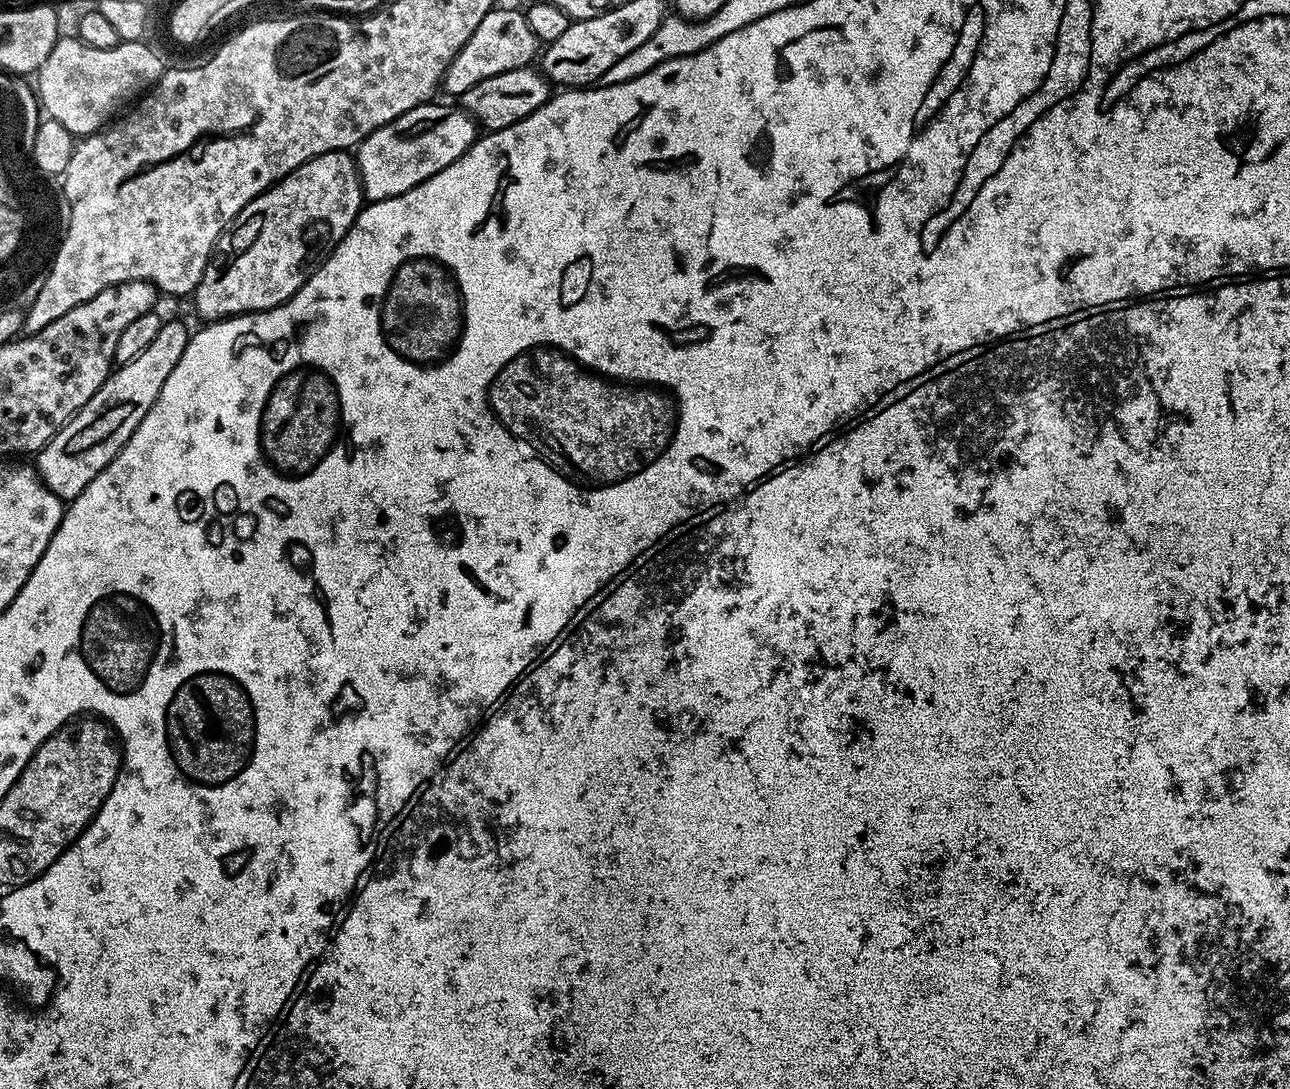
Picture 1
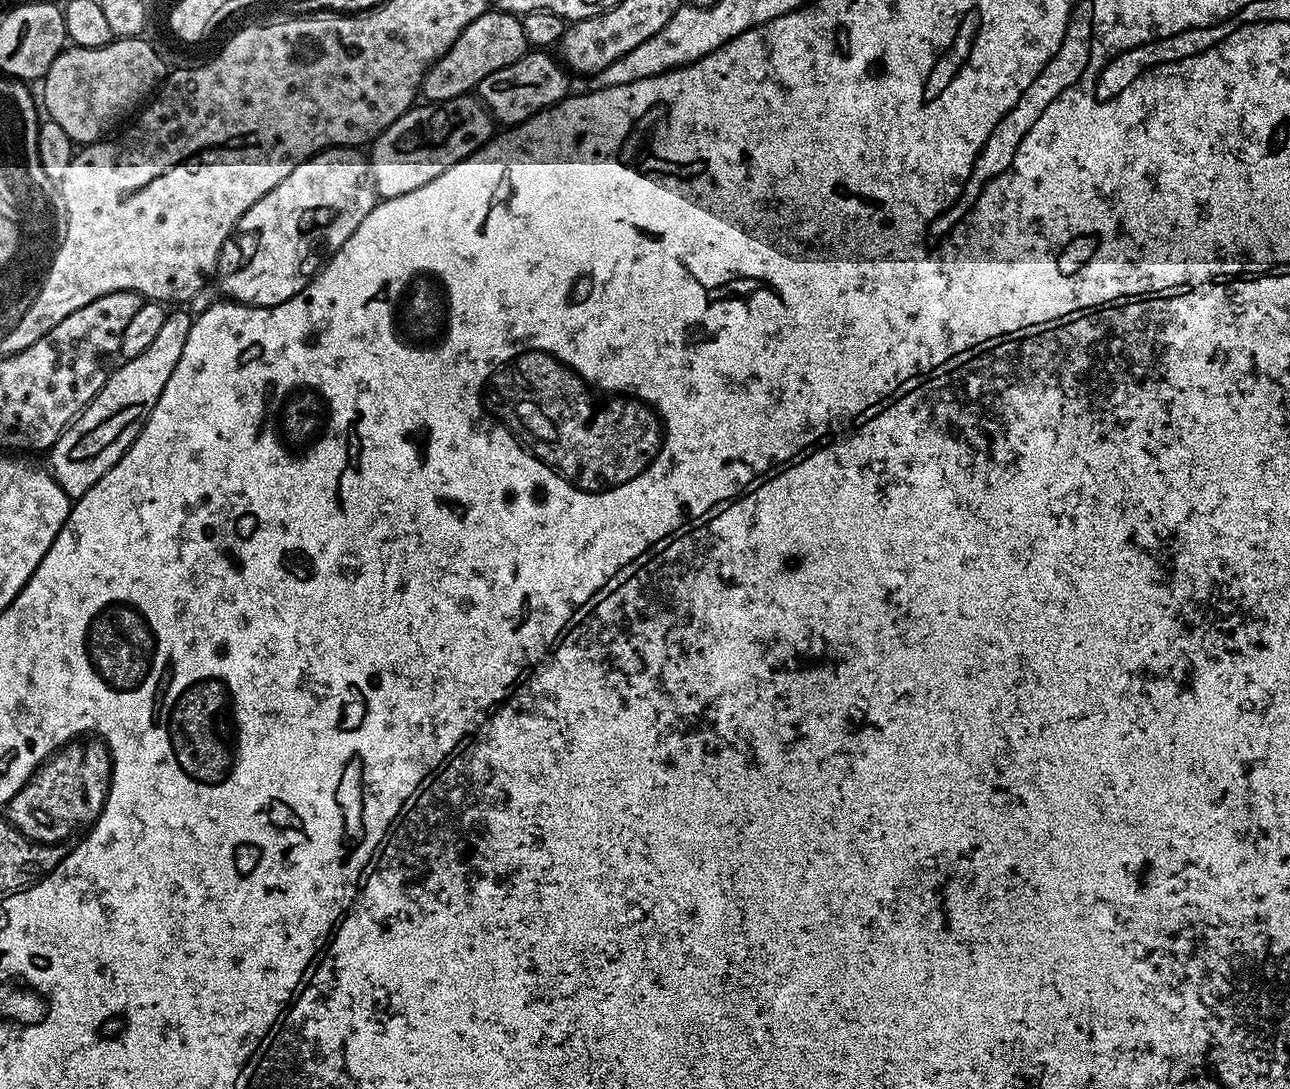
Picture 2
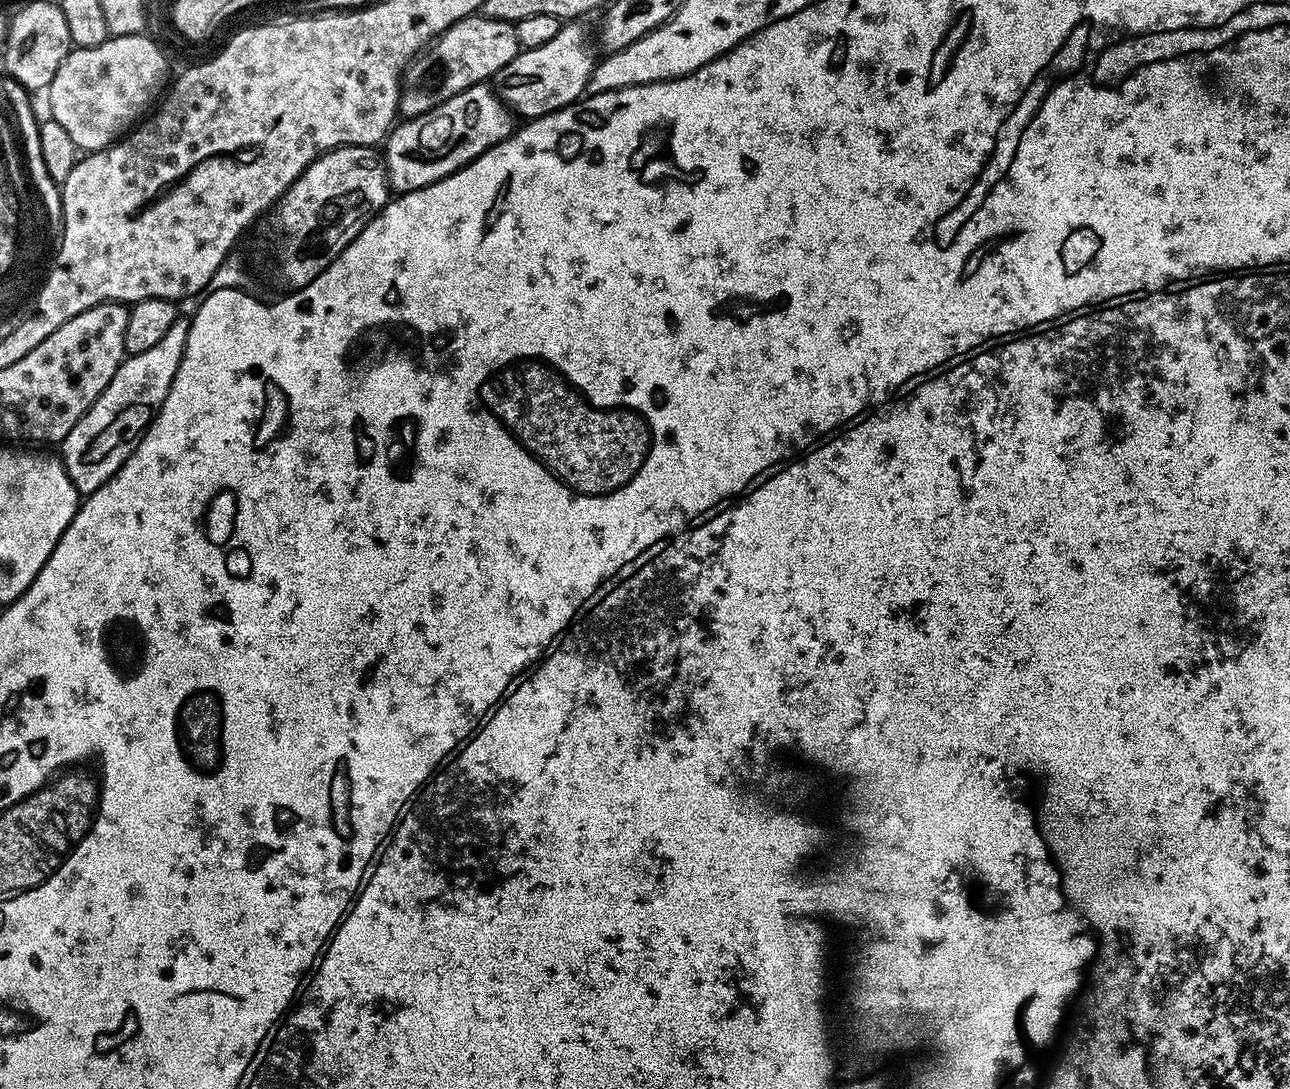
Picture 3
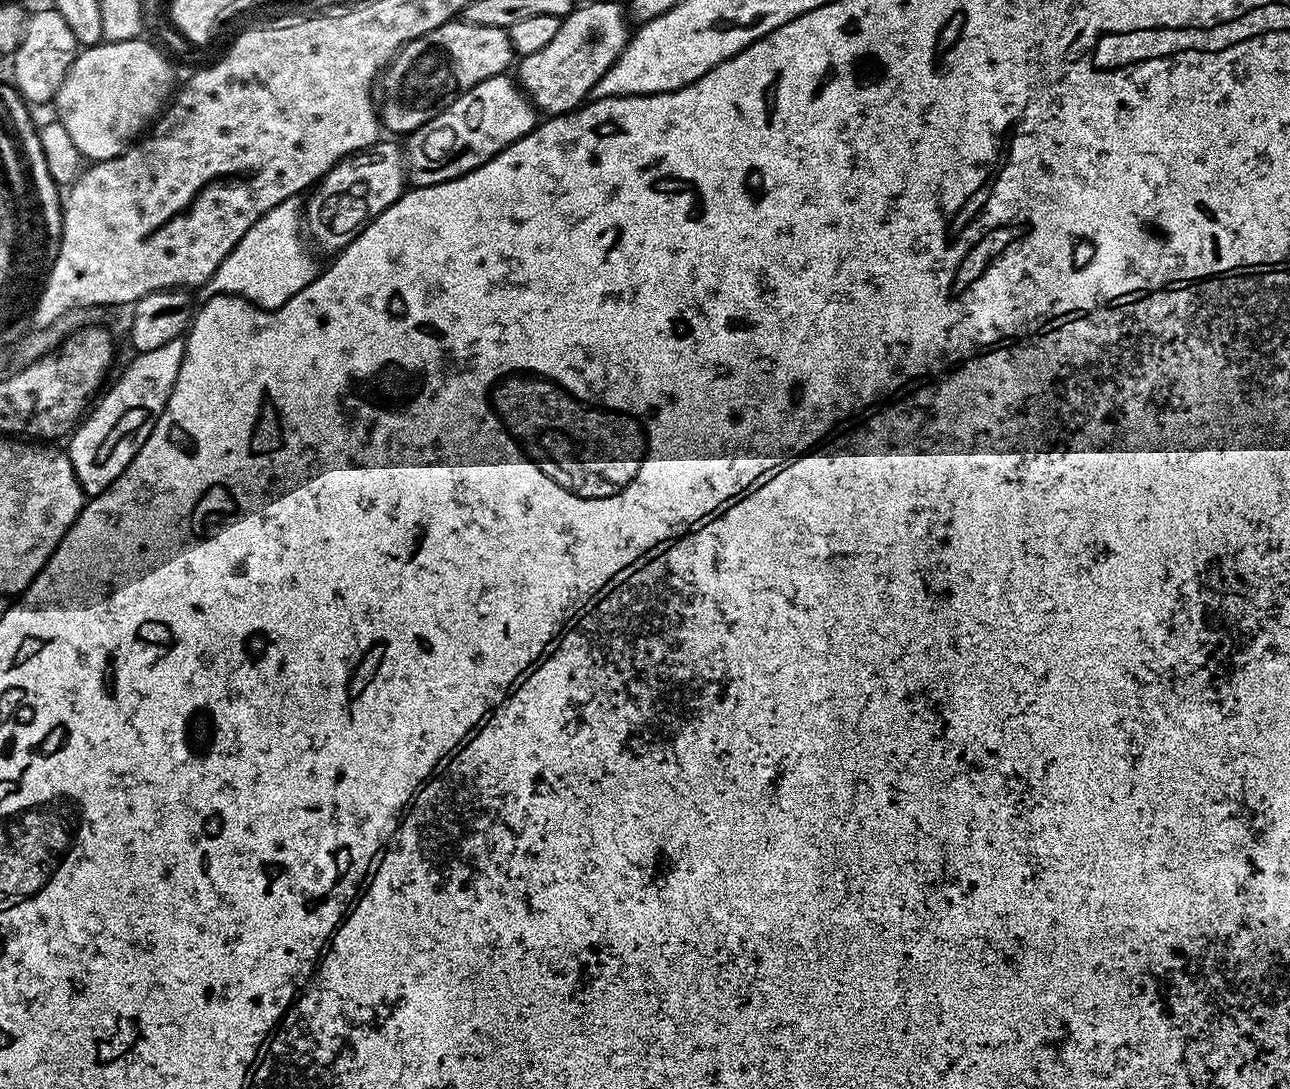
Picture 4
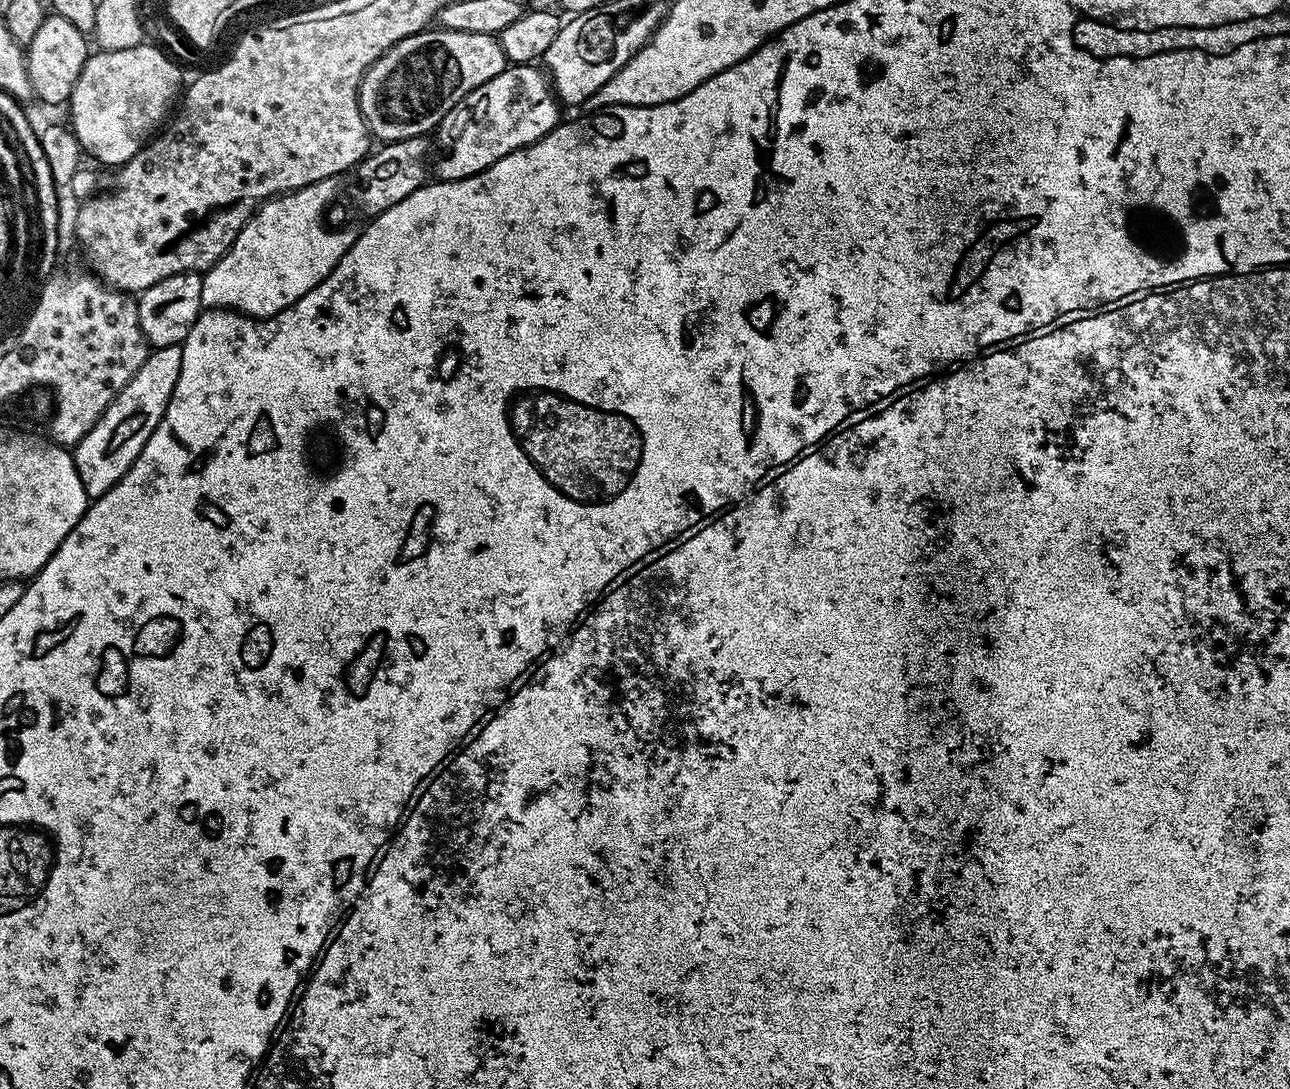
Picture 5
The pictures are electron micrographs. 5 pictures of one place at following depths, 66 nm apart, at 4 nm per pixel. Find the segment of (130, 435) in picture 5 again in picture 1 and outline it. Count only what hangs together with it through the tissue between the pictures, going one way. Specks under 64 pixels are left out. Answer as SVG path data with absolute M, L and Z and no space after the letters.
M164 320L162 330L158 330L158 338L138 354L130 362L119 365L109 372L106 382L66 423L50 438L45 448L34 456L34 467L40 473L40 481L48 487L58 499L71 502L77 500L106 470L106 466L126 446L130 434L138 430L138 422L146 418L150 406L158 398L162 386L166 386L166 378L170 378L170 370L178 366L178 358L182 358L182 350L186 350L190 328L180 320Z

